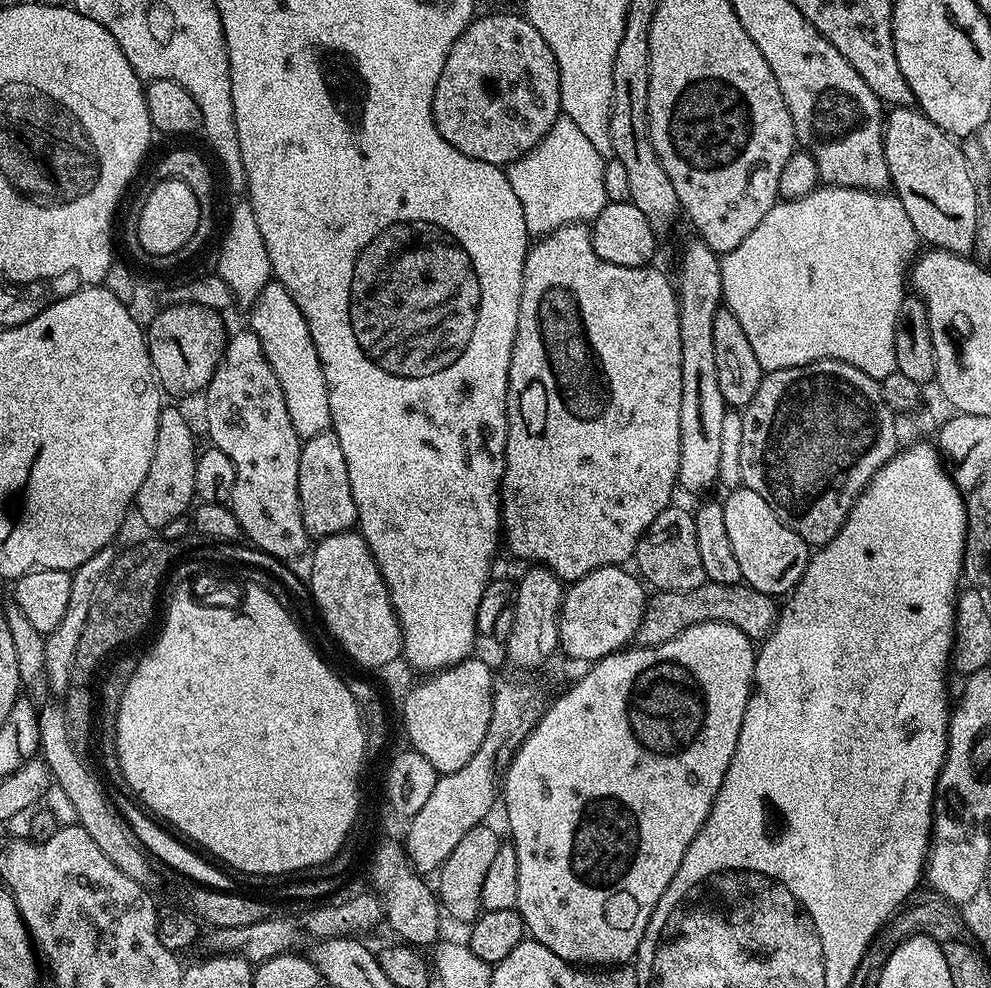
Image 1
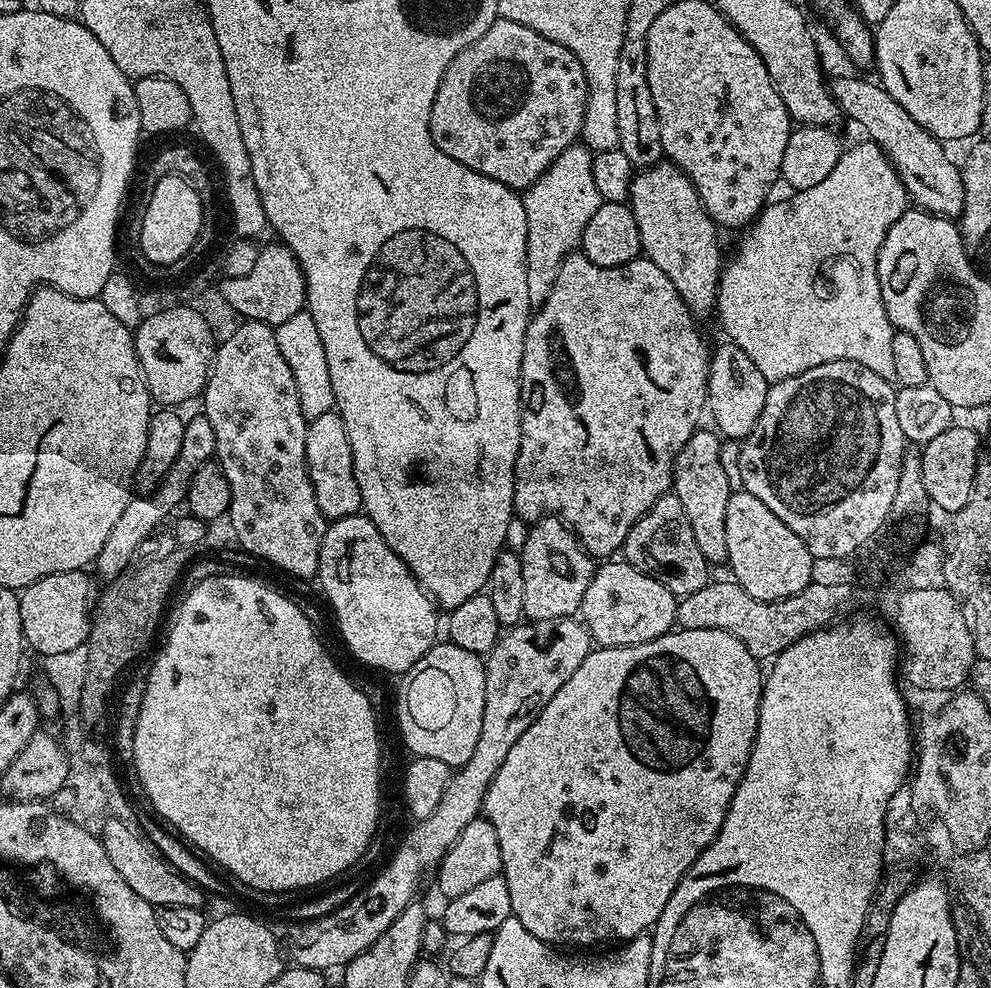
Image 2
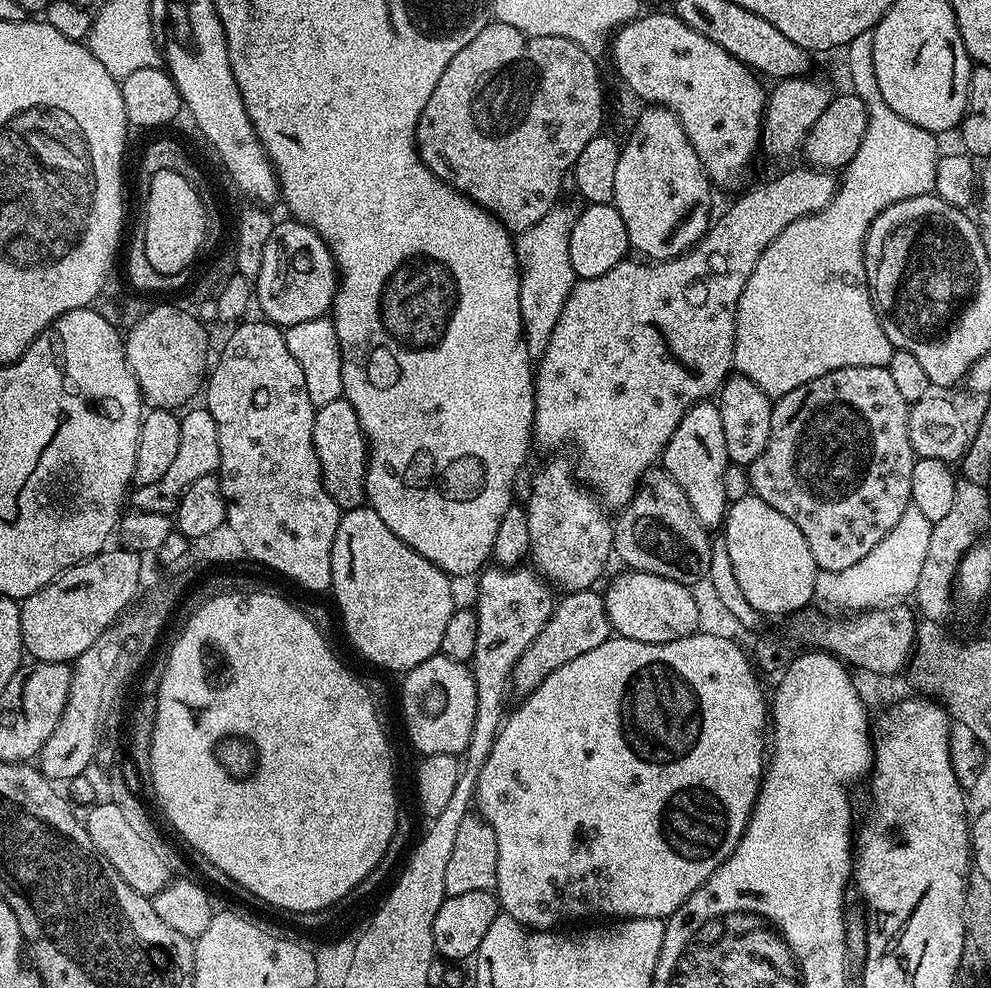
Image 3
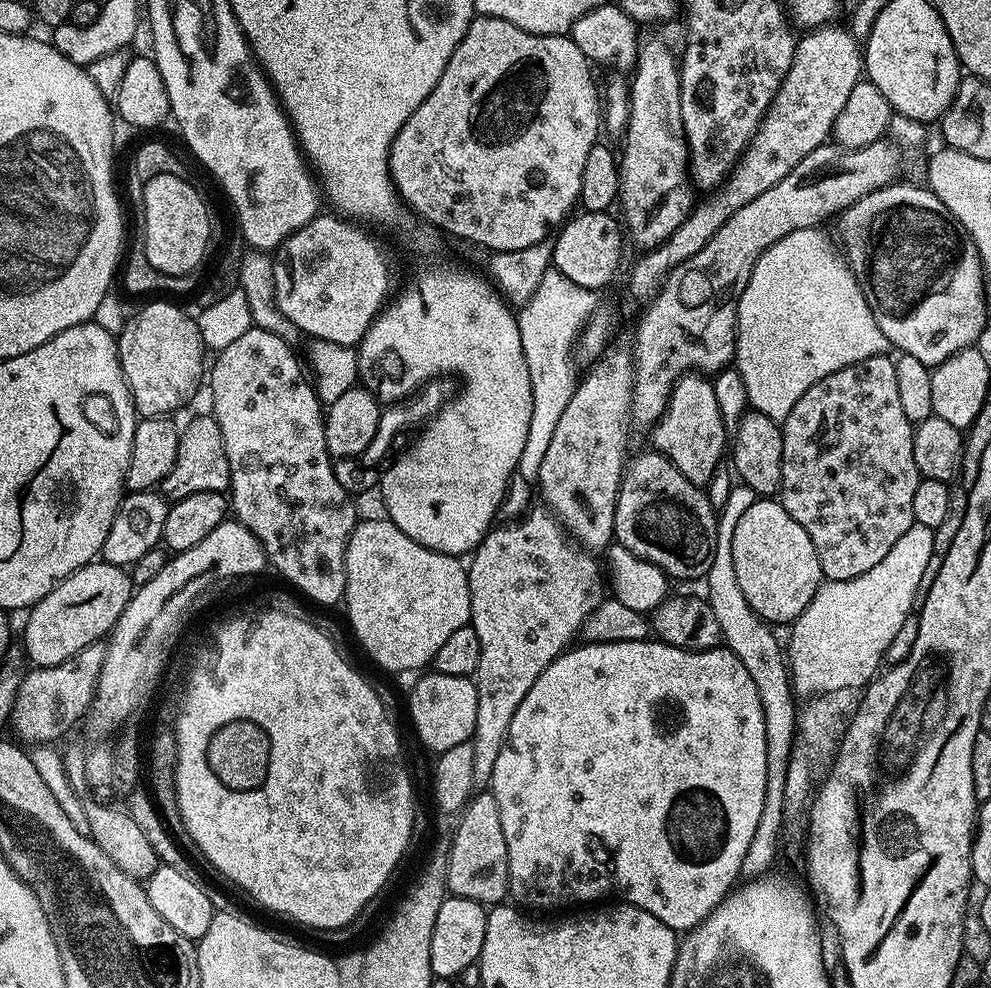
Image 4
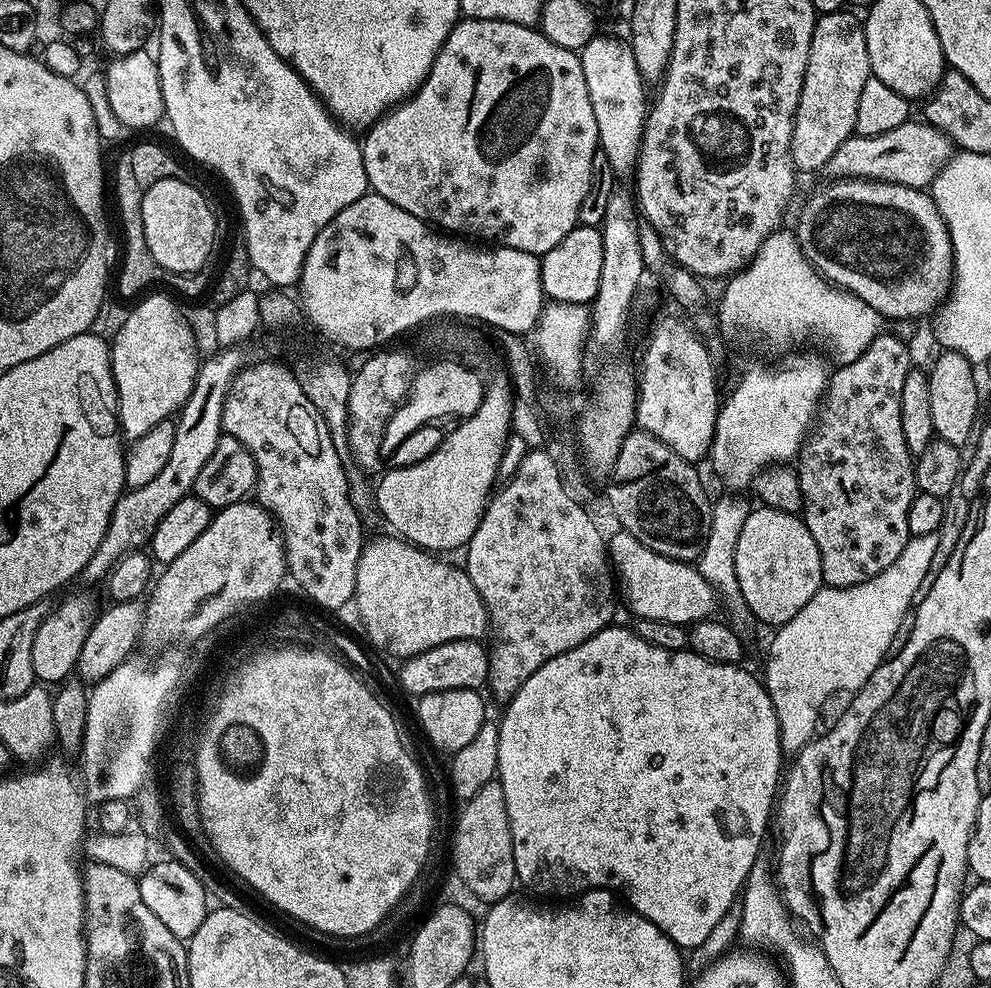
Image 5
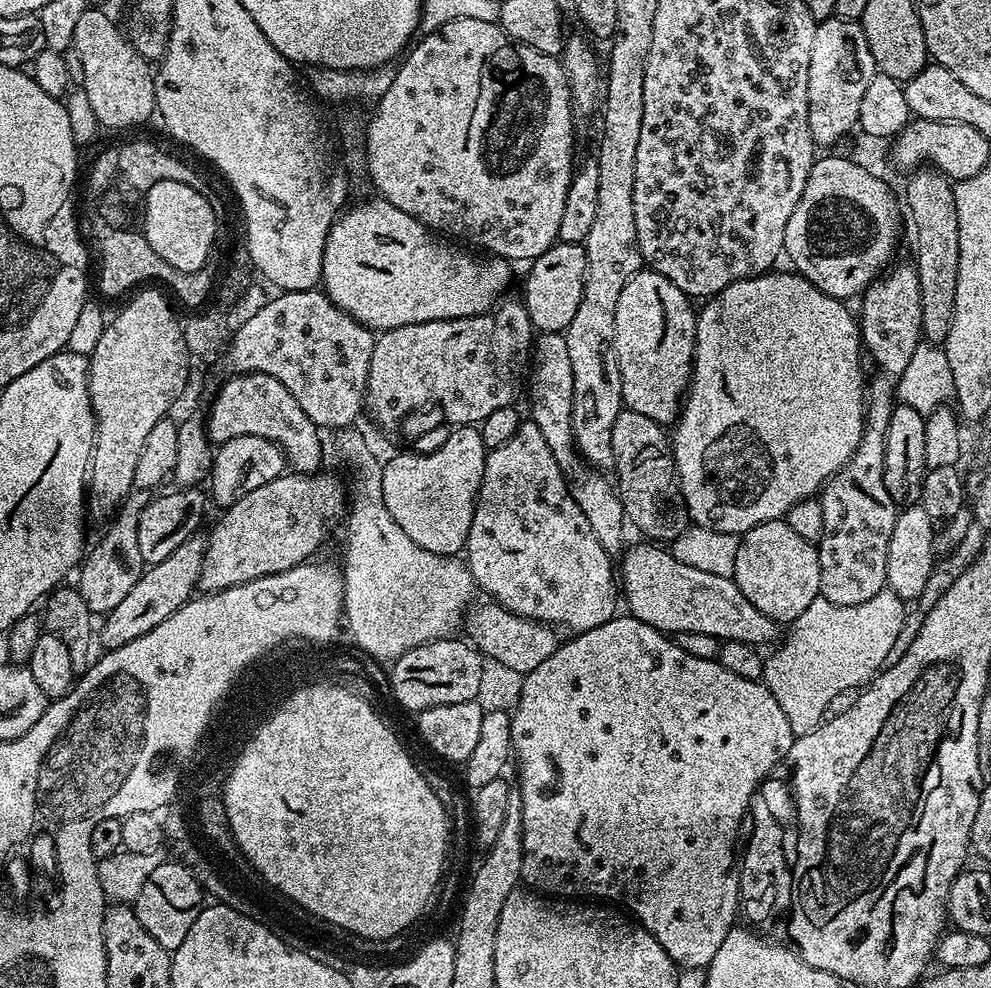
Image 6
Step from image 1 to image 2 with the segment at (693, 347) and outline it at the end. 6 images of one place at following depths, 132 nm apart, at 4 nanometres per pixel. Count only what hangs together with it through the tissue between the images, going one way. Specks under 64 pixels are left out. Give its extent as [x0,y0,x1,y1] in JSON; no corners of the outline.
[630,164,721,322]

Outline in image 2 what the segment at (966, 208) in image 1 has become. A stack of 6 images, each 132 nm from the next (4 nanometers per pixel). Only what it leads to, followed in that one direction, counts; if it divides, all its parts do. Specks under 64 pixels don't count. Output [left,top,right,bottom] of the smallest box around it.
[831,76,964,218]

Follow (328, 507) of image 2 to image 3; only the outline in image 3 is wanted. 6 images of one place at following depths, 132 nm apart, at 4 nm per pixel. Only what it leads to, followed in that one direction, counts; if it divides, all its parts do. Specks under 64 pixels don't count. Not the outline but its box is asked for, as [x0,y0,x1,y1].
[314,399,368,510]

